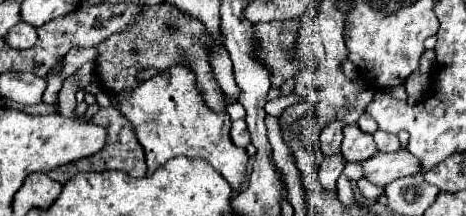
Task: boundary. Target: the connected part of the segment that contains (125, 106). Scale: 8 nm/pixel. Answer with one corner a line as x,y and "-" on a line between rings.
176,65
172,69
166,69
146,79
132,93
122,93
114,97
112,103
132,123
138,143
144,147
146,153
148,175
172,157
196,157
208,161
230,183
234,193
240,191
246,175
248,153
246,149
236,147
230,139
230,115
216,113
206,107
196,89
194,73
188,67

